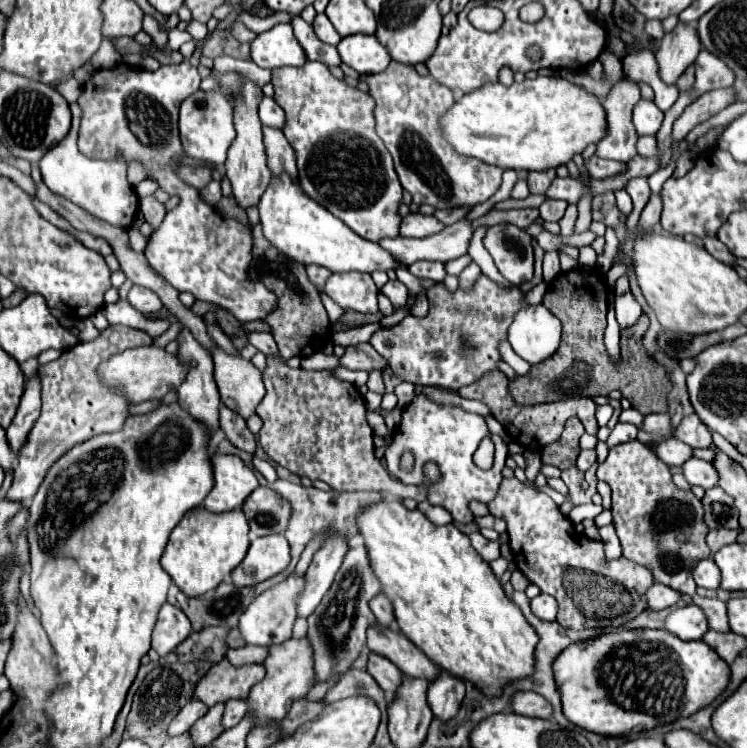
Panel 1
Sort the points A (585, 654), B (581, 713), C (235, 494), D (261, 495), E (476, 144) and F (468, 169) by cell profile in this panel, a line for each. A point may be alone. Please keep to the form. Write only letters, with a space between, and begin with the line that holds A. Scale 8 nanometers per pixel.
A B
C
D
E
F

